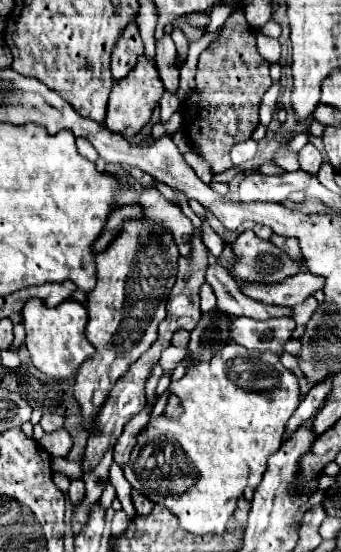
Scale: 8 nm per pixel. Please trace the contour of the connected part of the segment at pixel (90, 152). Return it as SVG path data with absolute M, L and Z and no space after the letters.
M80 137L80 139L76 139L76 149L80 151L80 155L82 155L82 157L86 157L86 159L88 159L88 161L92 161L92 163L98 159L98 153L96 153L96 149L88 143L88 139L82 139L82 137Z

